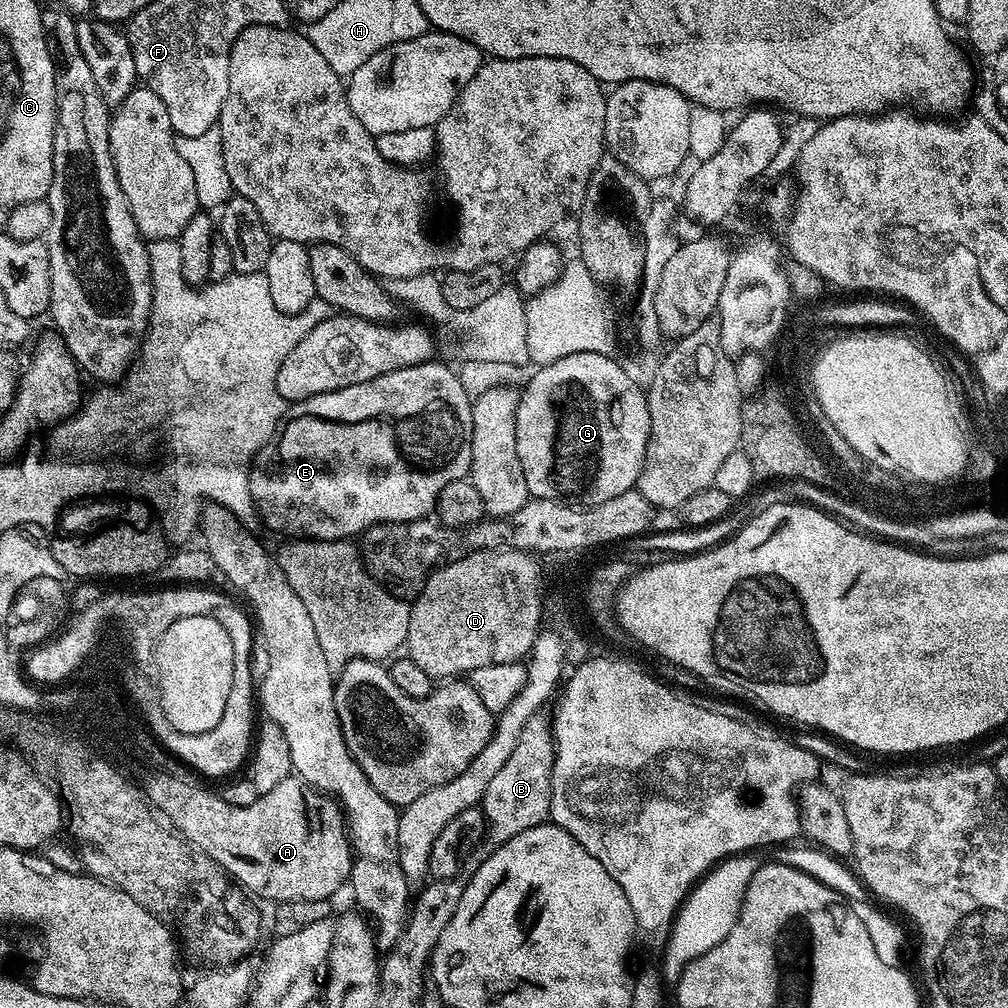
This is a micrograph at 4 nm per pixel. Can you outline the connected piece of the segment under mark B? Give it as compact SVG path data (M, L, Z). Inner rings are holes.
M543 711L532 715L518 734L518 746L498 774L494 774L482 801L487 842L480 845L481 857L489 856L493 846L505 844L510 838L545 823L552 811L552 767L556 757L556 742L552 738L552 721Z

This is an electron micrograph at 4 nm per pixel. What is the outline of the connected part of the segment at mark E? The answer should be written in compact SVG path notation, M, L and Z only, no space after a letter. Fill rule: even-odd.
M429 362L399 368L382 374L370 382L358 382L342 390L314 394L314 398L297 400L287 409L286 415L271 440L256 456L250 477L250 494L256 504L259 519L276 532L285 532L288 538L306 540L348 540L356 538L374 524L407 524L409 520L422 520L433 515L438 498L450 482L465 479L472 470L472 401L466 394L455 371L444 364Z

